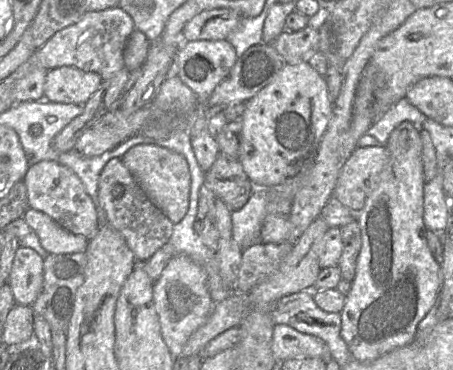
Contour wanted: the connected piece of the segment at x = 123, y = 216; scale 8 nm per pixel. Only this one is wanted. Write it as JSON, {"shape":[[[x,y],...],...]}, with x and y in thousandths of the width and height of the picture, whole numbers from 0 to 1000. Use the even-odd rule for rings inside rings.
{"shape":[[[267,427],[243,430],[223,462],[216,538],[227,589],[236,605],[267,630],[302,705],[322,708],[373,651],[384,605],[329,541]]]}

